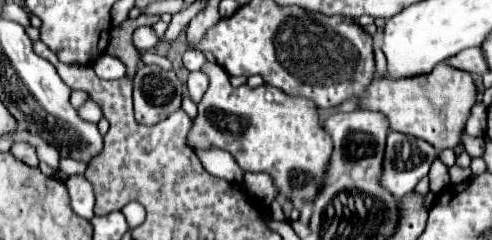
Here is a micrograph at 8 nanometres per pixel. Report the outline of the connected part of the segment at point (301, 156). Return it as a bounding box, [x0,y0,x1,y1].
[188,63,332,201]

